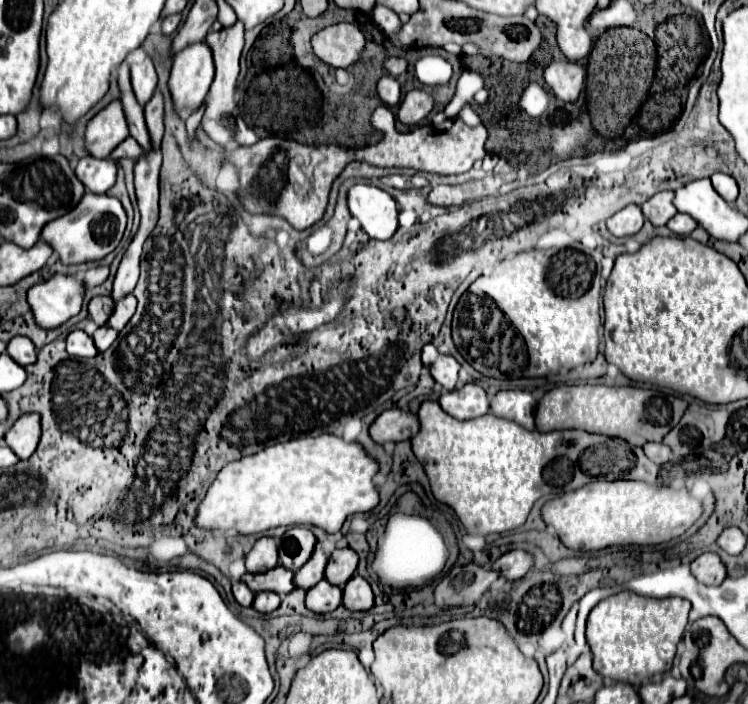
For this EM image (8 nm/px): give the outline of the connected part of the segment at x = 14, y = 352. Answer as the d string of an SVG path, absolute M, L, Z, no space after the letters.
M16 336L8 342L8 350L6 350L20 366L30 366L32 362L36 362L36 348L32 344L30 338L24 336Z

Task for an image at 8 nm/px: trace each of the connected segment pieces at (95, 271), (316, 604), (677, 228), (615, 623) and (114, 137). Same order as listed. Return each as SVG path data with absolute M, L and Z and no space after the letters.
M94 266L94 268L90 268L88 272L86 272L86 276L84 276L84 284L90 288L90 286L98 286L98 284L102 284L106 278L108 278L108 274L110 274L110 266Z
M320 580L312 590L306 592L306 608L318 614L332 612L342 602L342 588L332 586L328 580Z
M676 214L674 218L670 218L670 222L666 224L674 234L678 236L688 236L698 224L692 220L692 216L688 214Z
M618 592L594 606L586 624L586 638L594 654L594 670L616 682L638 684L672 668L676 646L688 622L690 602L684 598L648 598L634 592Z
M120 100L110 102L100 110L86 128L86 148L96 158L108 158L108 154L130 136L126 114Z

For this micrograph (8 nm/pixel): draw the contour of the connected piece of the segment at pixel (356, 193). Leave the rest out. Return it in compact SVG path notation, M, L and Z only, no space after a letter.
M352 184L348 190L348 210L374 240L388 240L398 228L396 200L378 186Z

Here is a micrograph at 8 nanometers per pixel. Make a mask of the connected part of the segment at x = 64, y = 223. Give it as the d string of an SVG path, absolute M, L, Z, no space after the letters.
M86 192L72 212L44 226L42 240L52 244L52 248L58 252L64 264L80 264L90 260L102 260L106 254L110 254L120 244L124 228L126 228L126 212L118 198Z

